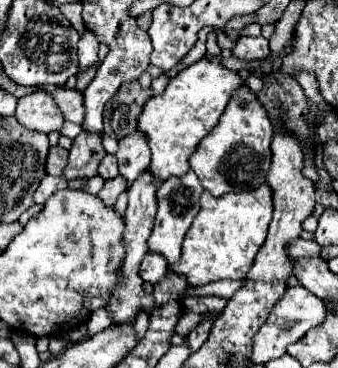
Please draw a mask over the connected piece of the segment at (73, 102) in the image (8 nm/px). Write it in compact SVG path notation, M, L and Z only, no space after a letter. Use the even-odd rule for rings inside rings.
M25 86L25 96L31 92L37 92L37 90L51 94L51 98L55 100L57 108L61 110L61 114L67 122L73 122L73 124L83 122L85 108L83 108L83 94L81 92L69 90L69 88L57 88L57 86Z

